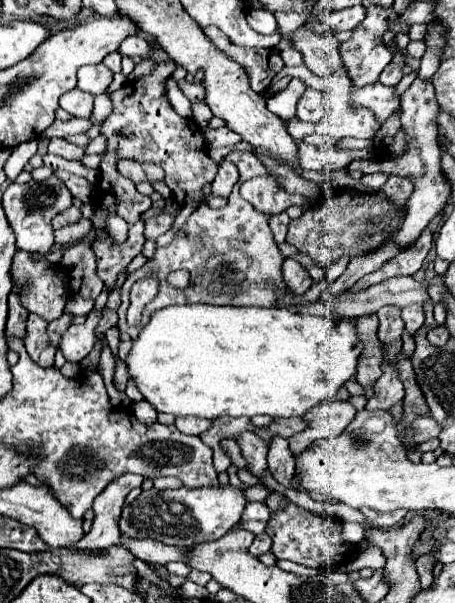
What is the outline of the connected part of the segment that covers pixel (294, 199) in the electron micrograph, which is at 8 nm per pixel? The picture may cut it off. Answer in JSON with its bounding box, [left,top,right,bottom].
[241,178,306,214]

